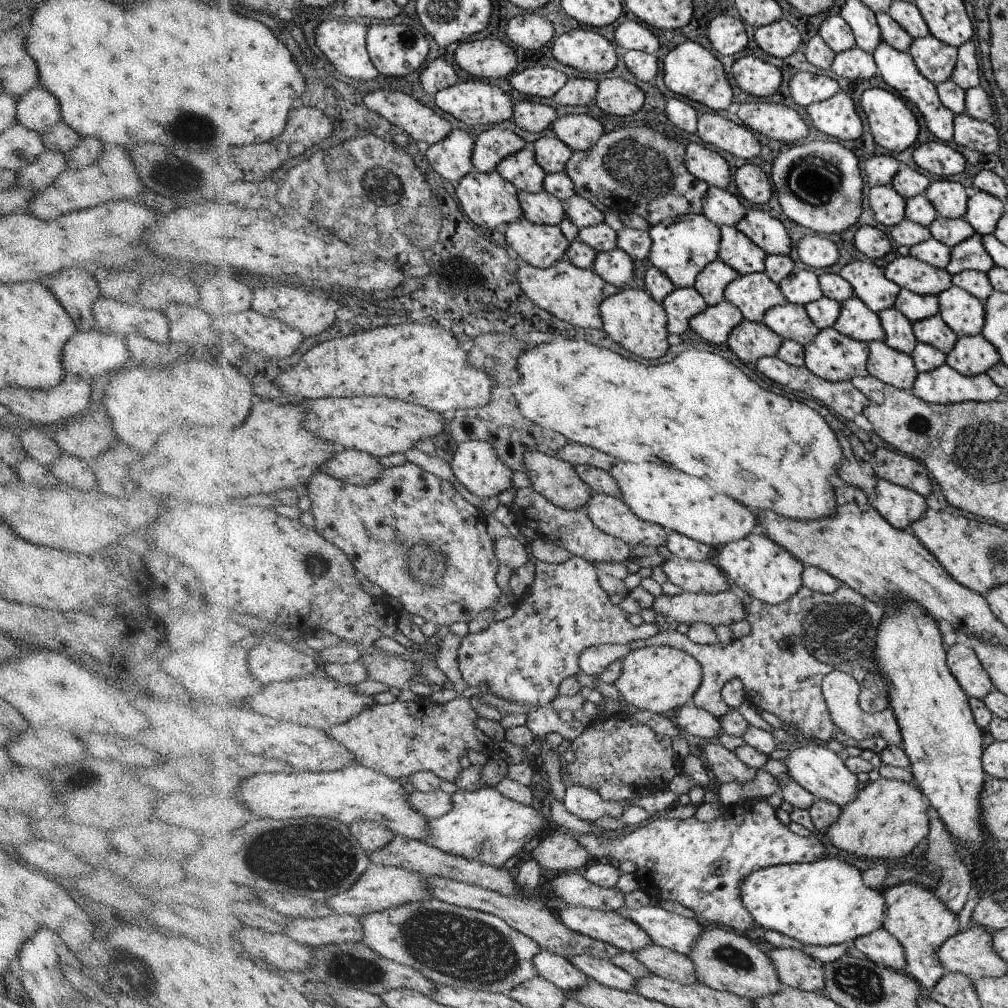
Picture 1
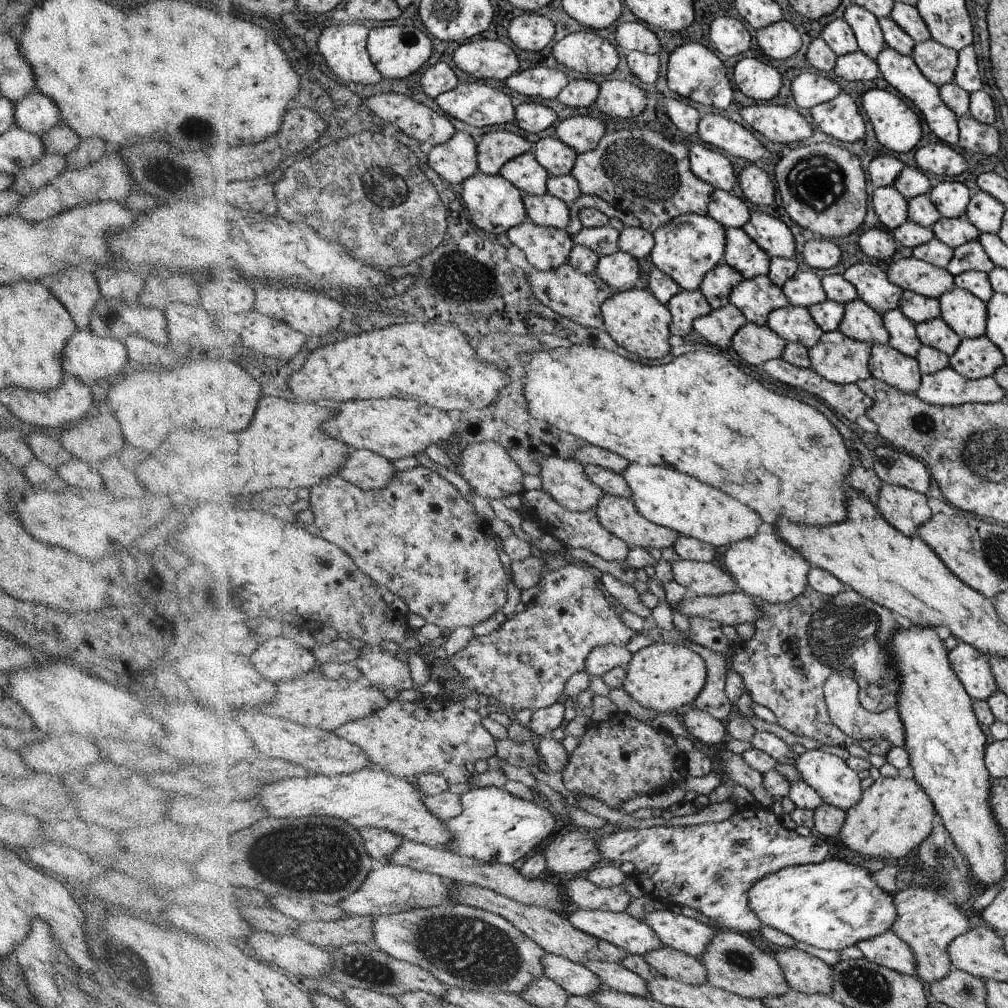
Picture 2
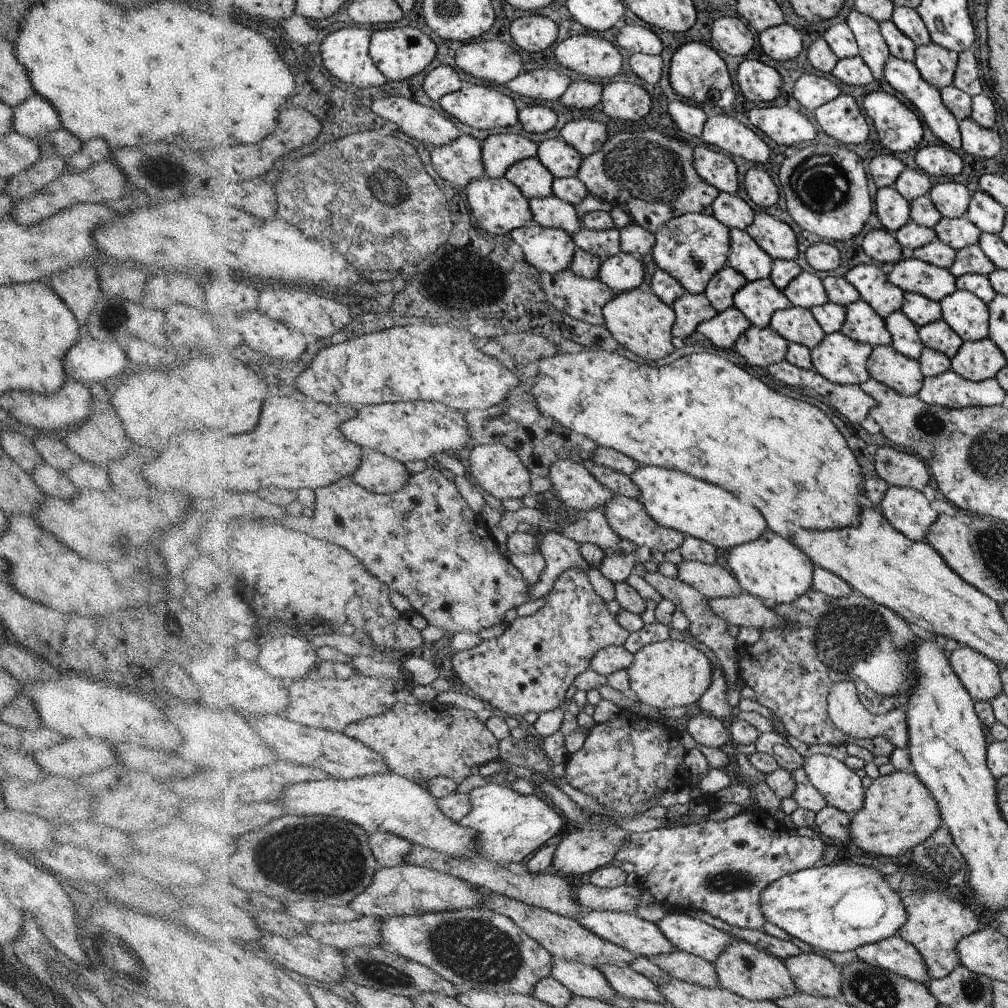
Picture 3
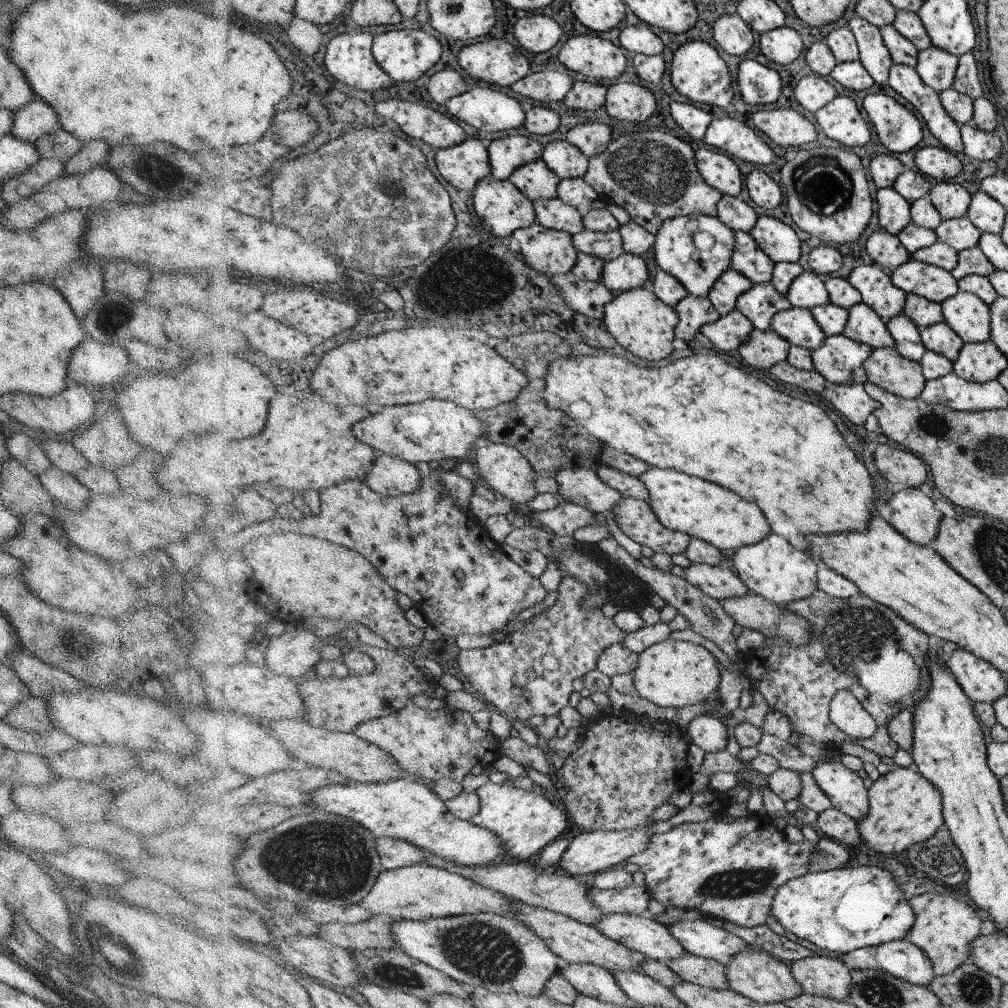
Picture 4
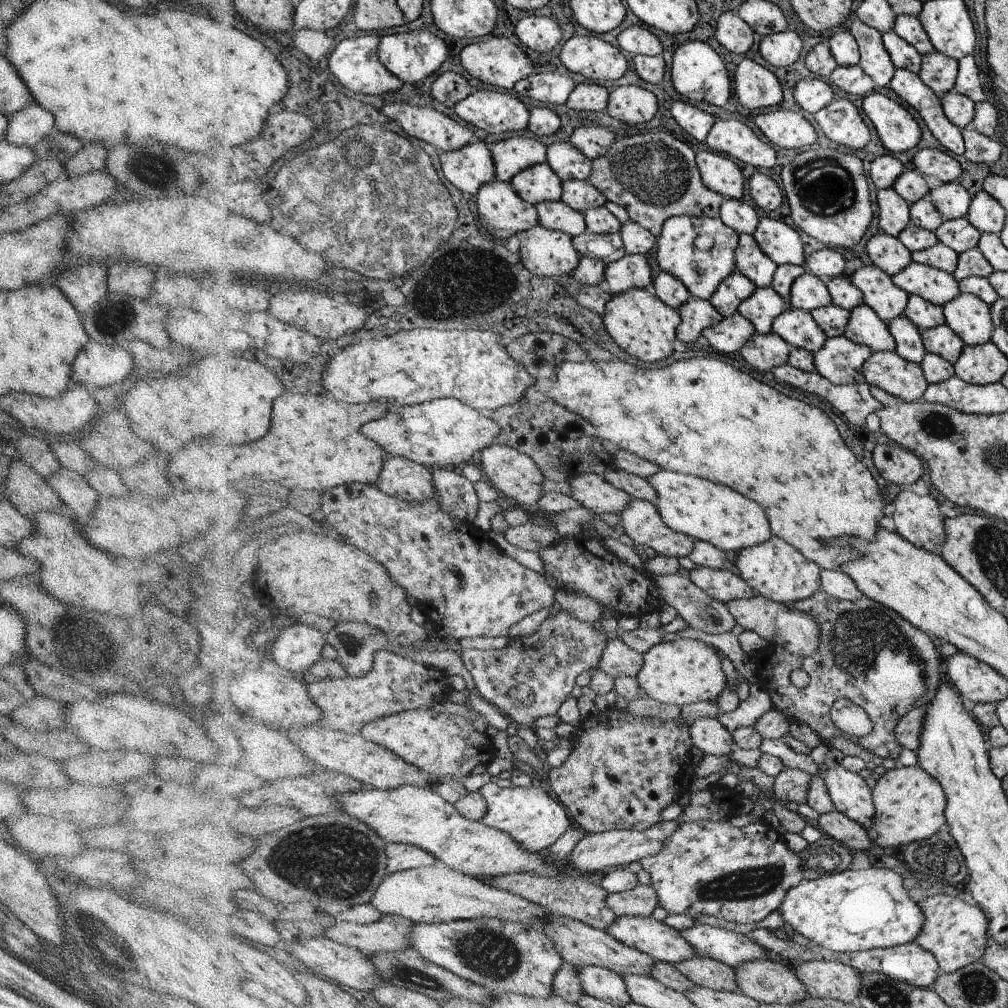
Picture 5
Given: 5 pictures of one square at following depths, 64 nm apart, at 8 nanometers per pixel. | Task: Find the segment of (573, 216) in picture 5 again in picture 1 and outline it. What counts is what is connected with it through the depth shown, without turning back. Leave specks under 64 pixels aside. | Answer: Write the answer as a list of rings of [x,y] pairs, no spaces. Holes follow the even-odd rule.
[[[519,191],[519,200],[524,212],[523,218],[537,225],[558,226],[566,217],[565,204],[549,192]]]

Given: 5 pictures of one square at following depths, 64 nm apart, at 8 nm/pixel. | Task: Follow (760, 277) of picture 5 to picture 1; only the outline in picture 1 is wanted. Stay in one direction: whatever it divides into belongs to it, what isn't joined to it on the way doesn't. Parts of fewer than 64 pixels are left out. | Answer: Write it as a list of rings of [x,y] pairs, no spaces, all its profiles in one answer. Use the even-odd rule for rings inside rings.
[[[719,226],[720,254],[718,257],[737,272],[747,274],[765,272],[766,253],[735,226]]]

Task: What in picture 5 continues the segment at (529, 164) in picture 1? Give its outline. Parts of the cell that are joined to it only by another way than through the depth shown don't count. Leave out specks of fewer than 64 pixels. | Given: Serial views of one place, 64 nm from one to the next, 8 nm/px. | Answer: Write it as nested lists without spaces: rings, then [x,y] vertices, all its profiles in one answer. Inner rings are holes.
[[[548,163],[526,168],[511,183],[528,204],[563,200],[563,181]]]

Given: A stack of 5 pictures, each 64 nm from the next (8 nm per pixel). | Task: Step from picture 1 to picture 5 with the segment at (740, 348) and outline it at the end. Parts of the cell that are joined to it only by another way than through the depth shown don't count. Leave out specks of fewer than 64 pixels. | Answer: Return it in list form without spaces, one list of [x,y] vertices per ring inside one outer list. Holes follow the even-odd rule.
[[[775,332],[752,335],[741,350],[742,358],[759,372],[768,372],[788,362],[791,344]]]

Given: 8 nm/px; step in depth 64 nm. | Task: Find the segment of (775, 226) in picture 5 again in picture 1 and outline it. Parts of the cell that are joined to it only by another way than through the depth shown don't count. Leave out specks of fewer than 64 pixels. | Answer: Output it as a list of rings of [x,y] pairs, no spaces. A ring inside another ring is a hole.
[[[750,209],[748,216],[735,226],[767,255],[790,255],[790,238],[780,220],[768,216],[762,210]]]

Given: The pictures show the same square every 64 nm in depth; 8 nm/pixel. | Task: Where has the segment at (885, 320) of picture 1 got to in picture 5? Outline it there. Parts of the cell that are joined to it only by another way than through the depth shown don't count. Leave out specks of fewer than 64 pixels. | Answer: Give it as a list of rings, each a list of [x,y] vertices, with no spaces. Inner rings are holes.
[[[904,314],[898,319],[887,323],[891,335],[895,337],[895,343],[898,345],[895,351],[899,353],[904,360],[921,364],[925,351],[922,342],[921,331],[919,328]]]

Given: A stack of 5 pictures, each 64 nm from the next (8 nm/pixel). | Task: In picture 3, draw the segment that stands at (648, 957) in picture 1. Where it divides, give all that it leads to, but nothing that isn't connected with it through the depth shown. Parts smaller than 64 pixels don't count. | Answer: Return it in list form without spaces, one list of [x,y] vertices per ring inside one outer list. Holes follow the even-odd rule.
[[[677,950],[652,959],[662,970],[666,970],[673,980],[686,981],[708,988],[720,987],[716,964],[705,958]]]

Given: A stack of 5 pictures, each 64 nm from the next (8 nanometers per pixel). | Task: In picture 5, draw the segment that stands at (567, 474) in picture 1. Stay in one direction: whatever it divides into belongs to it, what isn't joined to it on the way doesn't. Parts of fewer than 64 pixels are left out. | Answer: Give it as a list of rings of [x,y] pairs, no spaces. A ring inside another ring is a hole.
[[[596,473],[575,474],[567,480],[570,496],[593,513],[611,512],[619,515],[631,504],[631,497]]]

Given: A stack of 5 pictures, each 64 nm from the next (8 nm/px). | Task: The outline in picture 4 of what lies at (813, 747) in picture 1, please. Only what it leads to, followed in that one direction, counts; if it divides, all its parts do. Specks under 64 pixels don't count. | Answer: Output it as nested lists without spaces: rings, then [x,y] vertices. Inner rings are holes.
[[[816,758],[816,768],[812,770],[813,776],[819,782],[820,788],[823,789],[831,799],[832,807],[840,809],[847,813],[855,821],[867,818],[868,812],[871,811],[869,790],[865,788],[863,779],[847,765],[842,764],[840,759],[833,760],[830,758]]]

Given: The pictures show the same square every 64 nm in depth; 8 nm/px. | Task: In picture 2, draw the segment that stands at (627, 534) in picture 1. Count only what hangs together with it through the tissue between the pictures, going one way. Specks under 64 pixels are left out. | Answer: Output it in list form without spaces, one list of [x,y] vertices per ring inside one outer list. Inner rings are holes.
[[[607,494],[594,509],[604,528],[631,547],[663,550],[679,542],[678,532],[648,520],[631,499]]]

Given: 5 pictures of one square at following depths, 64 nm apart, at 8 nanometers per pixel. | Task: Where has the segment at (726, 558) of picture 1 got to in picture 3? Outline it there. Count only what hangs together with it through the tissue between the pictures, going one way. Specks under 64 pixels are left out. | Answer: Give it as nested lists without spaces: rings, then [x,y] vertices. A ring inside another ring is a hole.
[[[767,530],[758,540],[730,549],[726,566],[732,569],[743,591],[758,596],[768,606],[788,604],[807,594],[814,586],[815,563],[791,541]]]

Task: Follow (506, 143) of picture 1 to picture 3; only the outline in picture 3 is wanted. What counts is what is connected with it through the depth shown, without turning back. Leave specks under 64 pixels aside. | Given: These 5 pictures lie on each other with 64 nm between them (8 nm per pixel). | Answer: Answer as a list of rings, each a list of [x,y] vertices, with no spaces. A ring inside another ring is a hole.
[[[520,134],[489,135],[484,140],[485,175],[502,178],[520,160],[539,155],[538,146]]]

